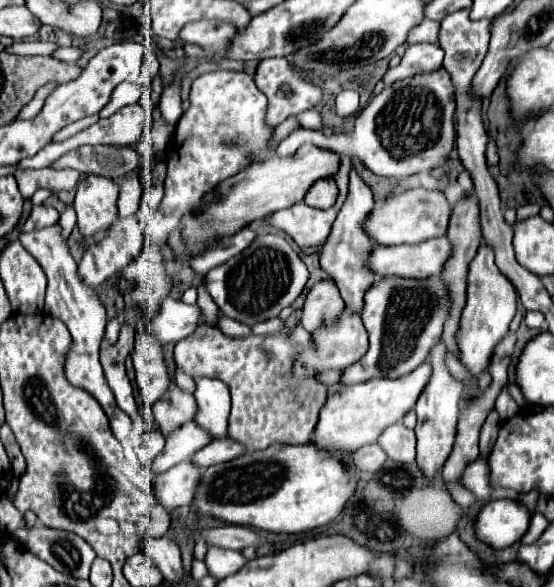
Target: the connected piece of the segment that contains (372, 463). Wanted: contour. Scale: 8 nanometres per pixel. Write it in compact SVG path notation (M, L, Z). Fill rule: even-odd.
M377 444L361 446L351 456L353 466L357 470L361 470L361 472L377 472L385 460L387 460L387 456L385 456L385 452Z

